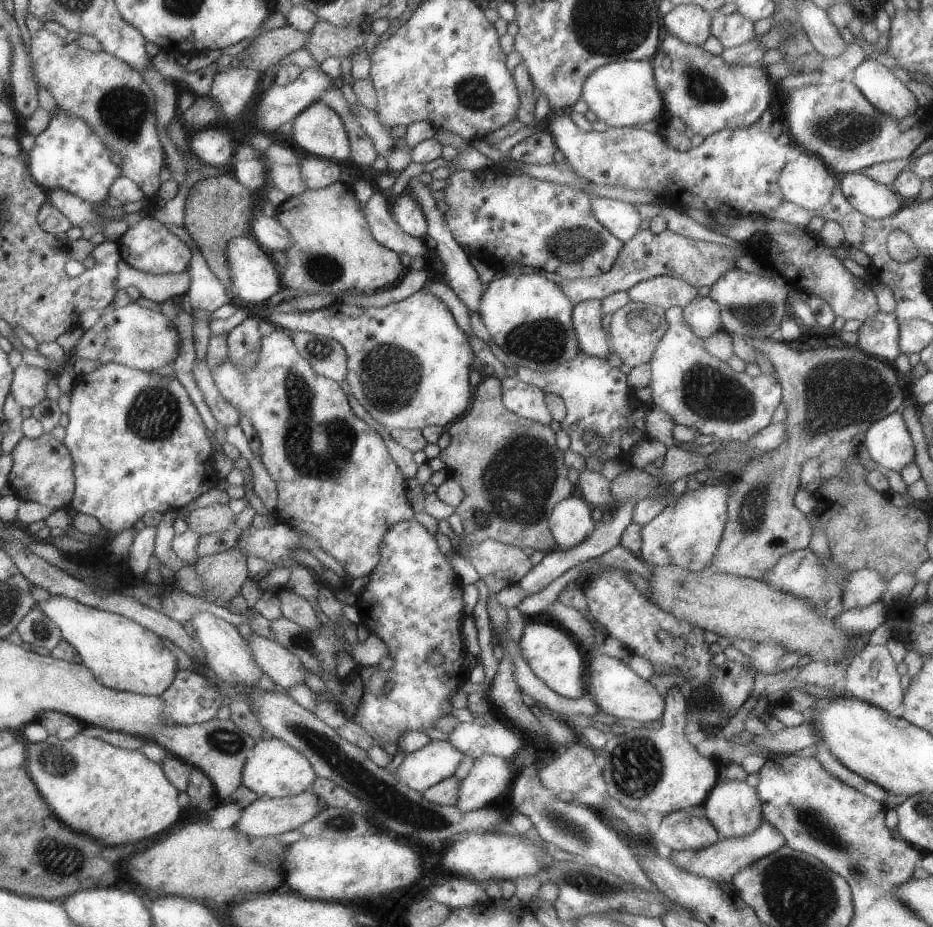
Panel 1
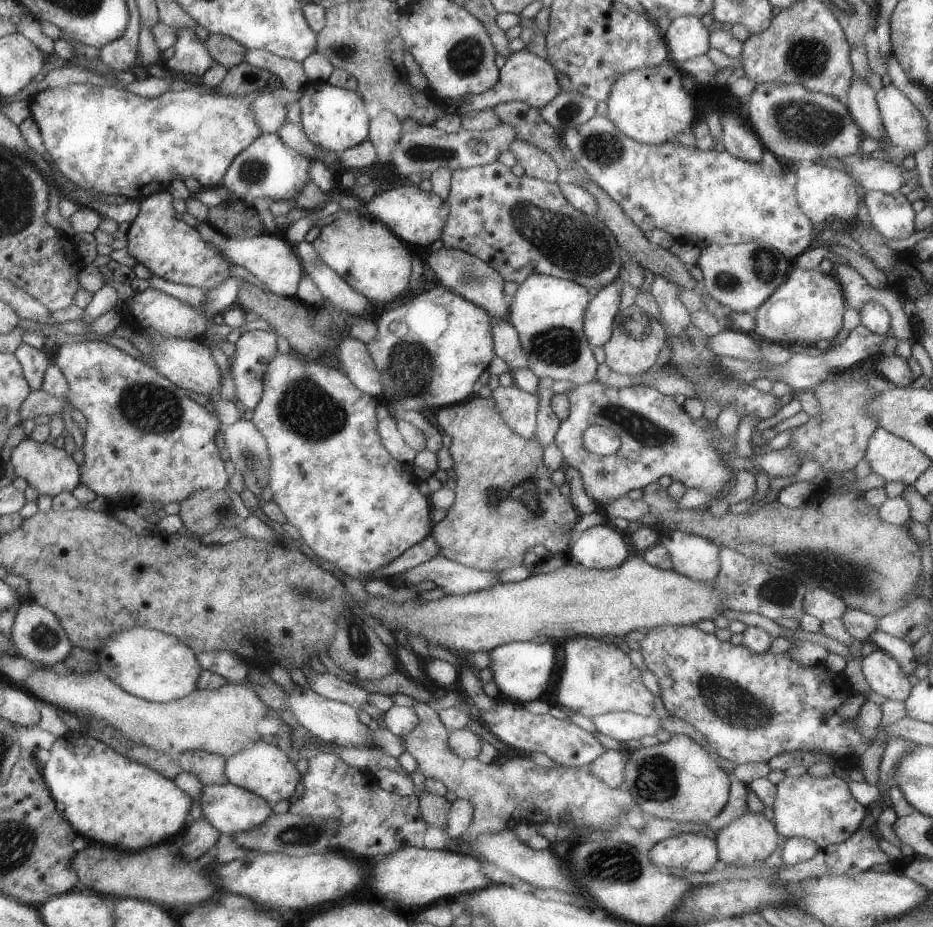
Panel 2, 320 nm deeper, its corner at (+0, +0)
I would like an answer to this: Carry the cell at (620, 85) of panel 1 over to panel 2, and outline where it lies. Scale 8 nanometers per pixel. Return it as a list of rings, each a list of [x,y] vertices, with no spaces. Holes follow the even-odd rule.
[[[665,62],[622,74],[613,84],[606,100],[606,117],[629,138],[637,142],[658,145],[690,129],[697,120],[695,101],[681,85],[682,72],[676,64]]]

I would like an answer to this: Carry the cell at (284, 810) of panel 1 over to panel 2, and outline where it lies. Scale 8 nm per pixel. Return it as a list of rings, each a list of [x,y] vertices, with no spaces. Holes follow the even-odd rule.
[[[229,781],[222,785],[203,785],[199,791],[198,801],[203,818],[207,819],[221,835],[231,836],[237,831],[246,832],[251,827],[259,826],[259,823],[264,824],[267,815],[271,814],[271,806],[261,797]]]

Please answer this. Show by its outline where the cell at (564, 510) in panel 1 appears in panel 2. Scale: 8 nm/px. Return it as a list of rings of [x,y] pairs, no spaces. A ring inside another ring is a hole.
[[[603,525],[584,530],[567,550],[570,561],[597,570],[617,568],[632,554],[627,535]]]

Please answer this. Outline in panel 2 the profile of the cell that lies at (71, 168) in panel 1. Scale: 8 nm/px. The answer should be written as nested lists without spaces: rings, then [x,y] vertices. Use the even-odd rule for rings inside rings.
[[[70,84],[35,93],[29,100],[30,118],[38,128],[42,143],[55,168],[79,189],[140,200],[167,189],[173,178],[194,178],[201,189],[222,184],[232,158],[246,147],[260,130],[253,120],[249,100],[223,94],[198,94],[191,89],[167,90],[154,98],[139,96],[125,86]]]

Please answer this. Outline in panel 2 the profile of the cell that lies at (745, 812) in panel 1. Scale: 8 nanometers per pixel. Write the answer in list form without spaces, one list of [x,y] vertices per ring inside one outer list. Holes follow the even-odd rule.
[[[747,812],[717,832],[717,858],[725,865],[761,866],[761,861],[777,848],[778,836],[773,823],[761,813]]]

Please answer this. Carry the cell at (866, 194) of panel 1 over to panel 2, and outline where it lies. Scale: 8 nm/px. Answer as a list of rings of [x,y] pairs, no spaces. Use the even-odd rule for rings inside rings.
[[[867,191],[862,200],[874,230],[885,238],[907,238],[913,230],[912,198],[901,192]]]

